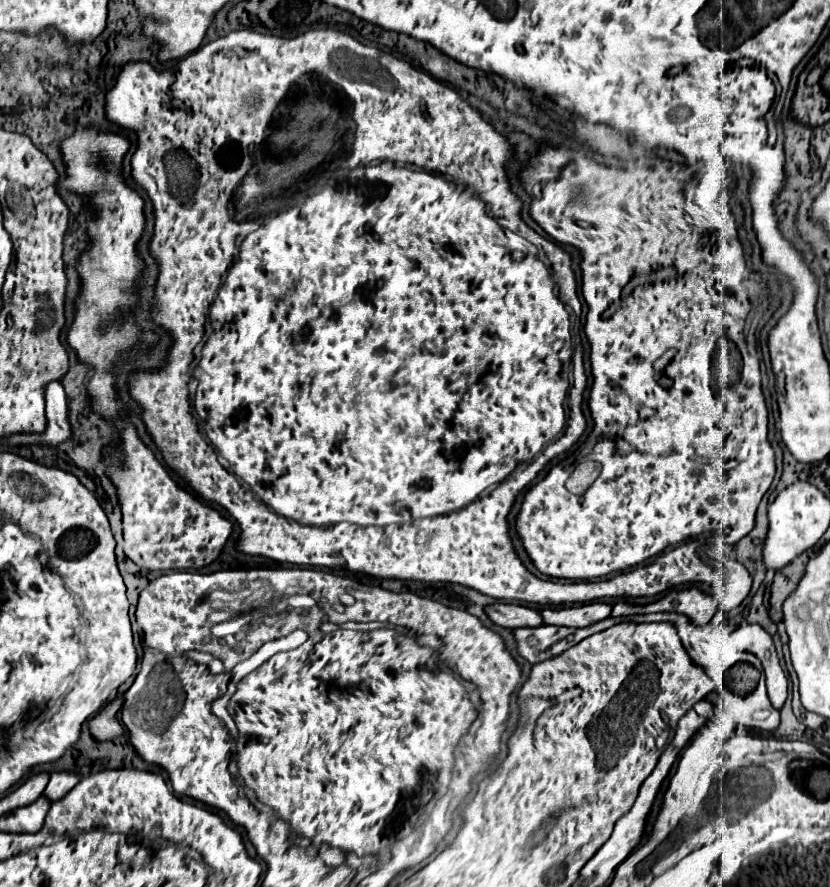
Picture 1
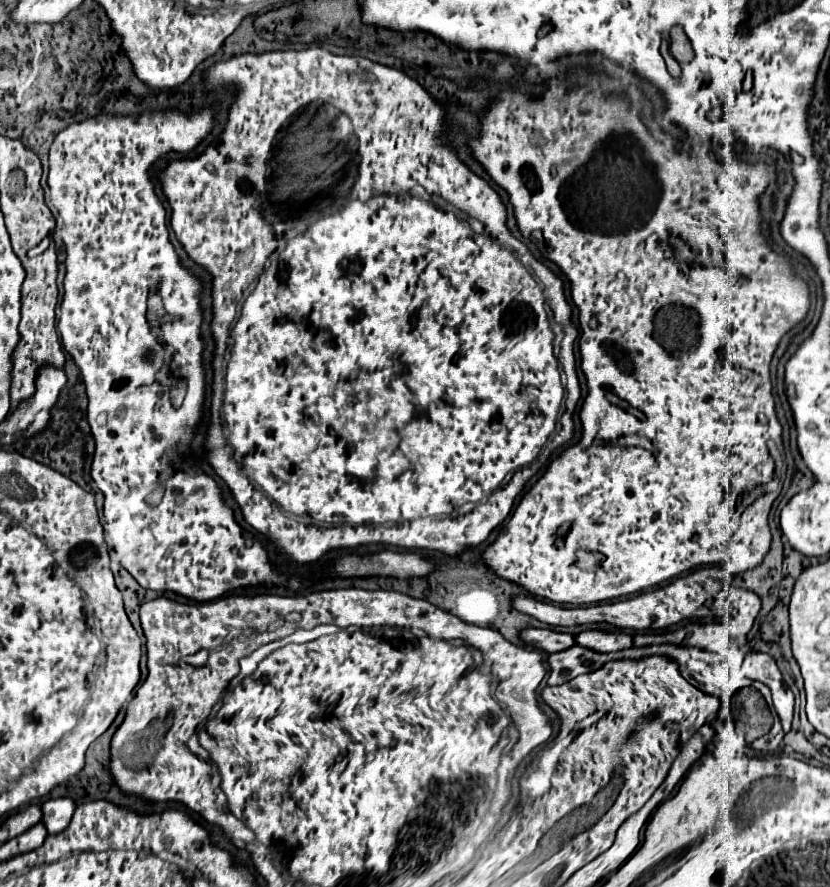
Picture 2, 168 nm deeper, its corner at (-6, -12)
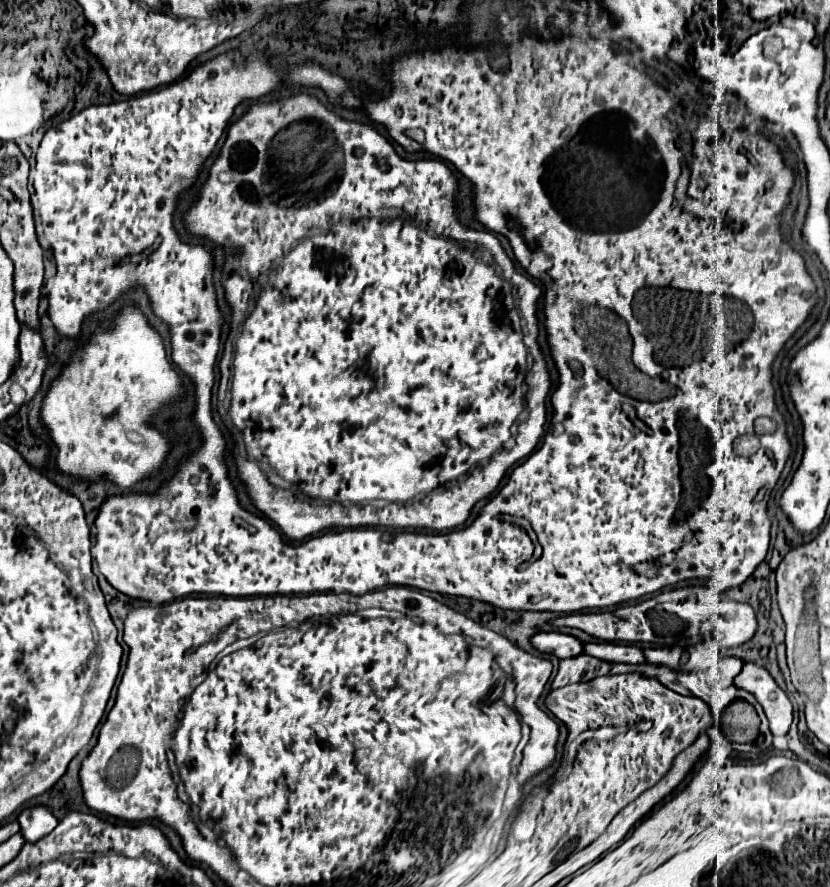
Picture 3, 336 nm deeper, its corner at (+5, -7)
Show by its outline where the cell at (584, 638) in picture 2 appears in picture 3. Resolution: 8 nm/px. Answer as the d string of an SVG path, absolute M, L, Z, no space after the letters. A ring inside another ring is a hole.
M591 642L585 644L585 652L593 658L615 662L615 664L643 664L645 654L633 644L611 644L611 642Z

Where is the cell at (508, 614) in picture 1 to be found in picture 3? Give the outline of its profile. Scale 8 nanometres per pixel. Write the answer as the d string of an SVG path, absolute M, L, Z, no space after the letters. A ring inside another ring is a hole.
M539 632L531 638L531 644L543 654L555 654L559 660L583 654L583 642L561 632Z

